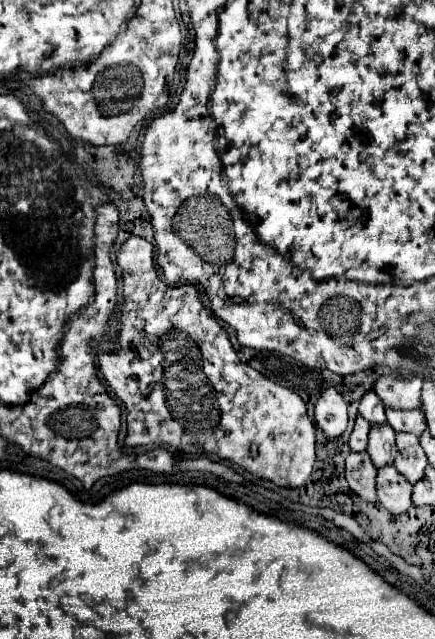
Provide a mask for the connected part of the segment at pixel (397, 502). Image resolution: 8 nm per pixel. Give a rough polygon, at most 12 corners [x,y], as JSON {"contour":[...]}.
{"contour":[[385,467],[377,473],[377,499],[391,513],[411,509],[413,487]]}

